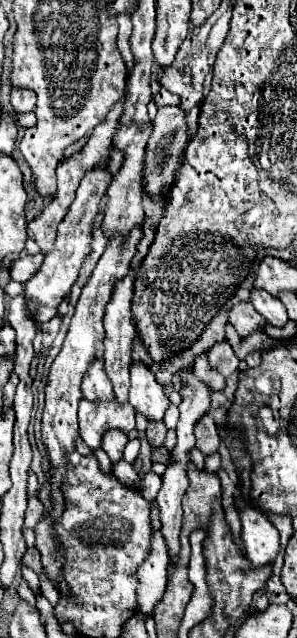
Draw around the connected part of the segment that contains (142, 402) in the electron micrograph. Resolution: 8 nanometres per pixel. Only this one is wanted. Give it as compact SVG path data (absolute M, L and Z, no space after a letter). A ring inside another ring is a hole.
M132 362L130 366L130 404L150 420L162 420L170 406L168 396L158 384L156 376L144 362Z

